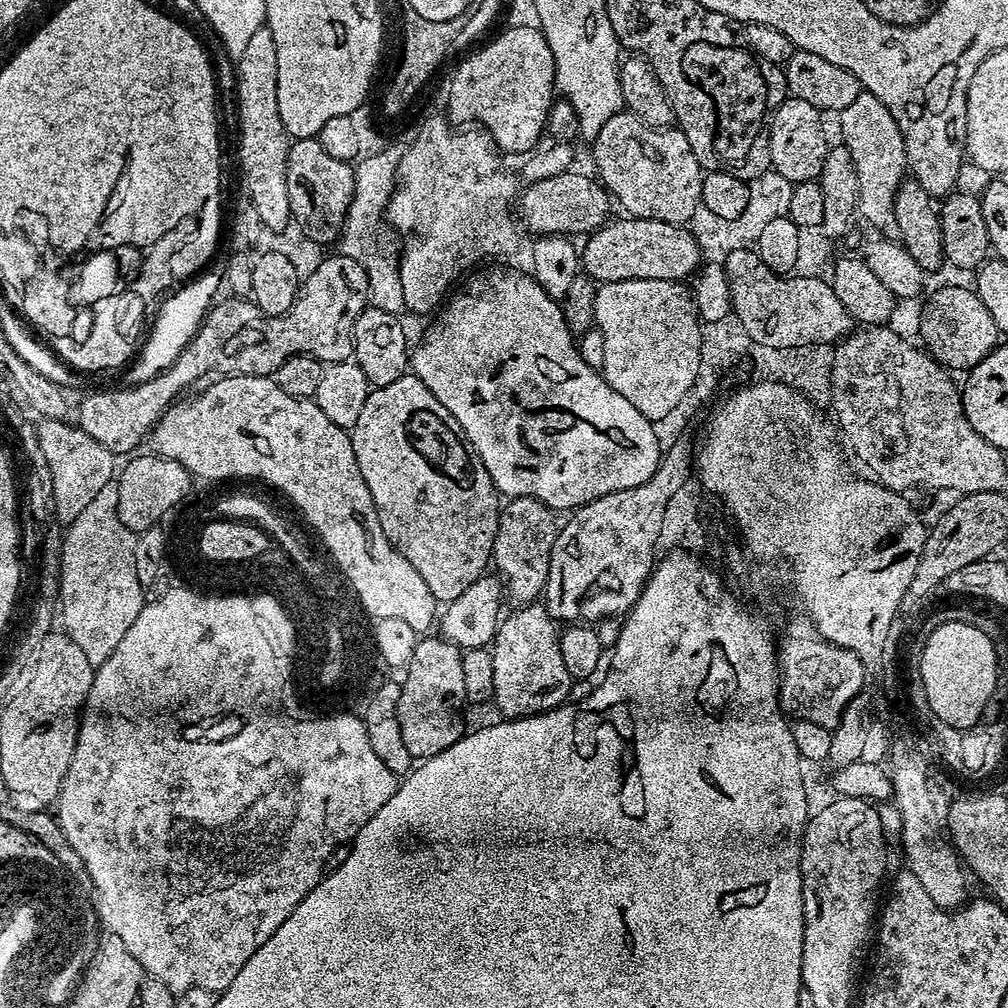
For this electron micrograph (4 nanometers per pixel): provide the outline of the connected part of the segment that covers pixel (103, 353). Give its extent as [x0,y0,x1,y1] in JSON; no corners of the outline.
[58,292,152,370]

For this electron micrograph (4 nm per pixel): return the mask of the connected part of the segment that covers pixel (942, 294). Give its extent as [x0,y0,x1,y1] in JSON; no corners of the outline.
[920,286,1000,372]

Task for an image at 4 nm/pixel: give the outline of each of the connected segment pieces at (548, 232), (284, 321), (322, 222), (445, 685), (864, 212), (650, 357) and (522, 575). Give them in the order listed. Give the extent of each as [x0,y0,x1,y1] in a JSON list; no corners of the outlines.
[[518,170,610,237],[78,254,370,454],[286,139,356,246],[396,634,468,762],[838,90,906,234],[593,280,702,422],[492,496,558,604]]

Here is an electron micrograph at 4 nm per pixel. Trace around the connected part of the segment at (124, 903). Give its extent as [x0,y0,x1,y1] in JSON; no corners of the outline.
[58,586,398,994]

